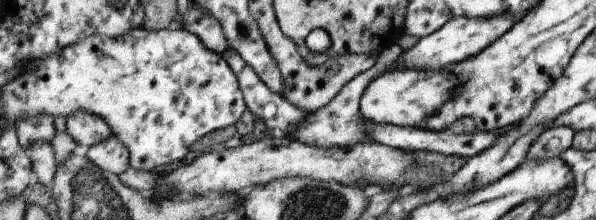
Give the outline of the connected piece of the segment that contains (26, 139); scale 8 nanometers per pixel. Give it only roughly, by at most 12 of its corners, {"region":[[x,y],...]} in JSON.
{"region":[[37,114],[16,123],[26,151],[36,142],[50,144],[56,135],[53,117]]}

